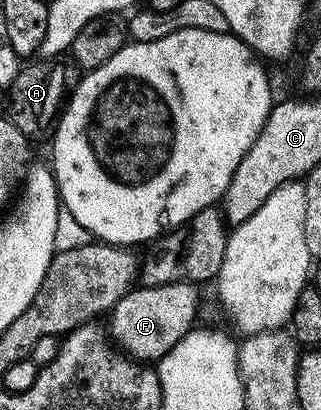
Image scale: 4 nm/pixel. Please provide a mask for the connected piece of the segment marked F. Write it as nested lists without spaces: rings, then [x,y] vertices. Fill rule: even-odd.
[[[163,284],[146,288],[133,287],[112,308],[110,336],[113,341],[120,340],[119,347],[127,355],[141,362],[158,362],[196,323],[196,311],[200,308],[200,296],[195,284]]]

